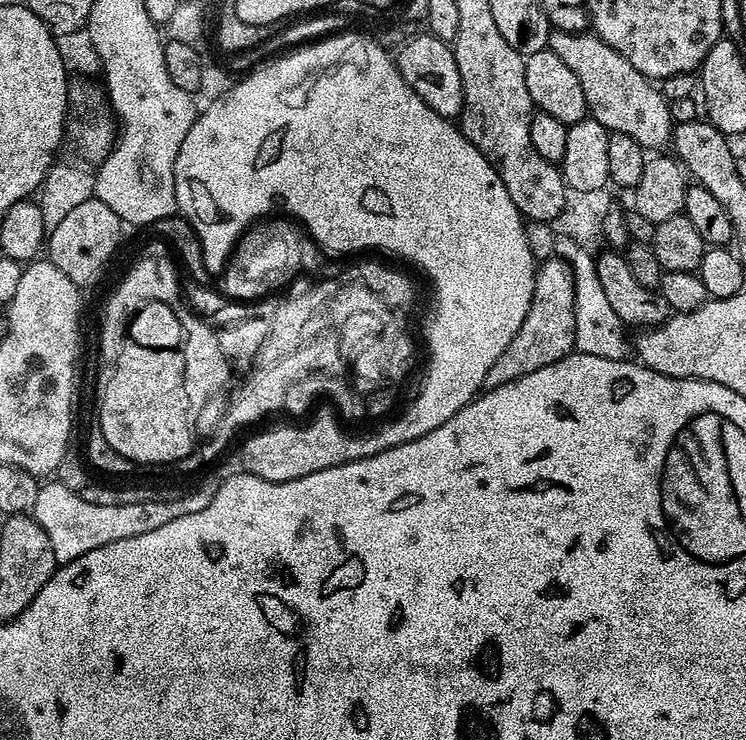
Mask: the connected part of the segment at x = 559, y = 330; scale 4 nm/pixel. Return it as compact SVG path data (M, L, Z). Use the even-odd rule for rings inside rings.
M559 258L545 260L536 269L530 310L526 310L526 318L522 326L518 326L518 334L514 334L510 346L506 346L498 362L490 366L484 388L506 386L506 382L514 382L514 378L534 374L534 370L542 370L542 366L566 358L575 347L575 282L571 267Z

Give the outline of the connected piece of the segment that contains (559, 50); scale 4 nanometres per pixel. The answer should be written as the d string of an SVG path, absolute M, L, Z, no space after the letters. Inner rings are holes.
M551 31L547 49L562 59L582 84L591 119L601 122L609 133L626 133L646 150L660 150L671 141L674 121L671 105L659 87L635 70L616 50L606 46L592 32L570 33Z

